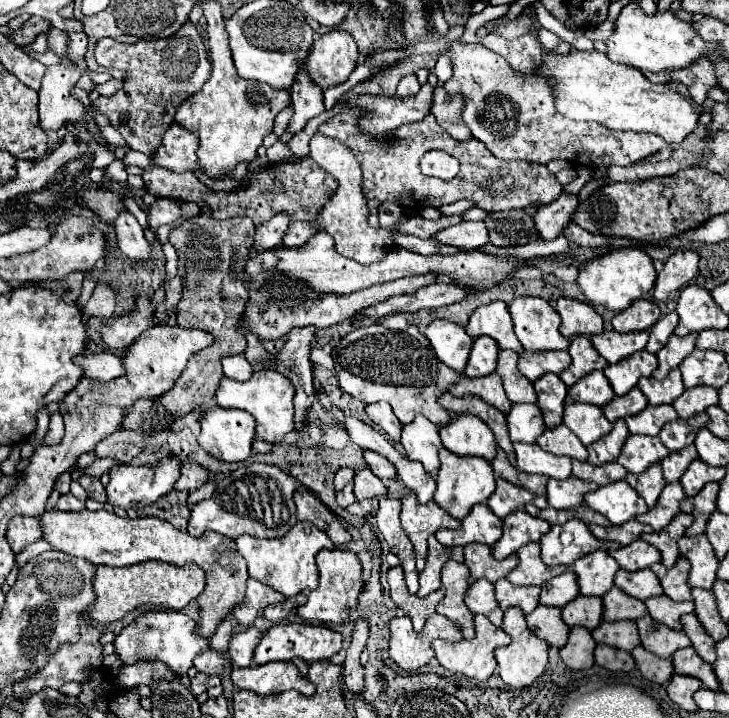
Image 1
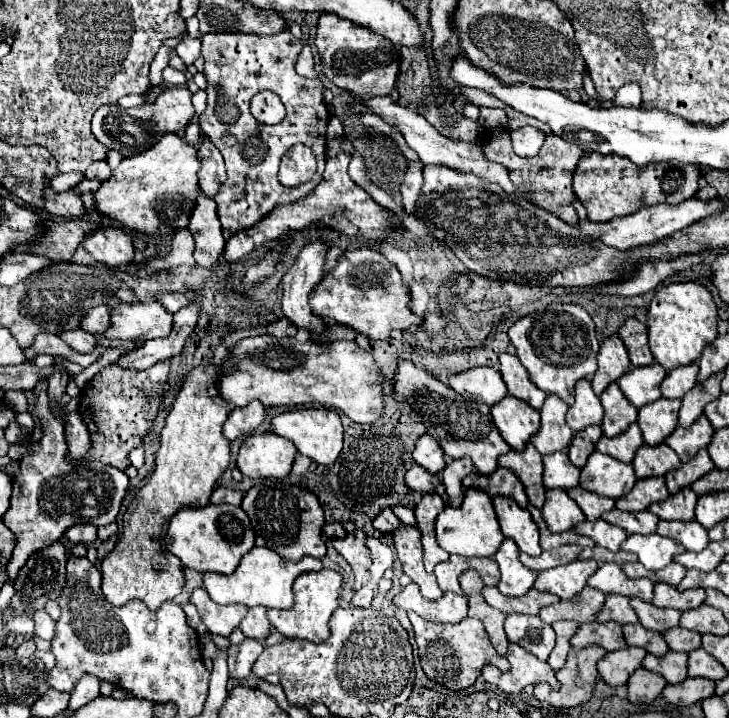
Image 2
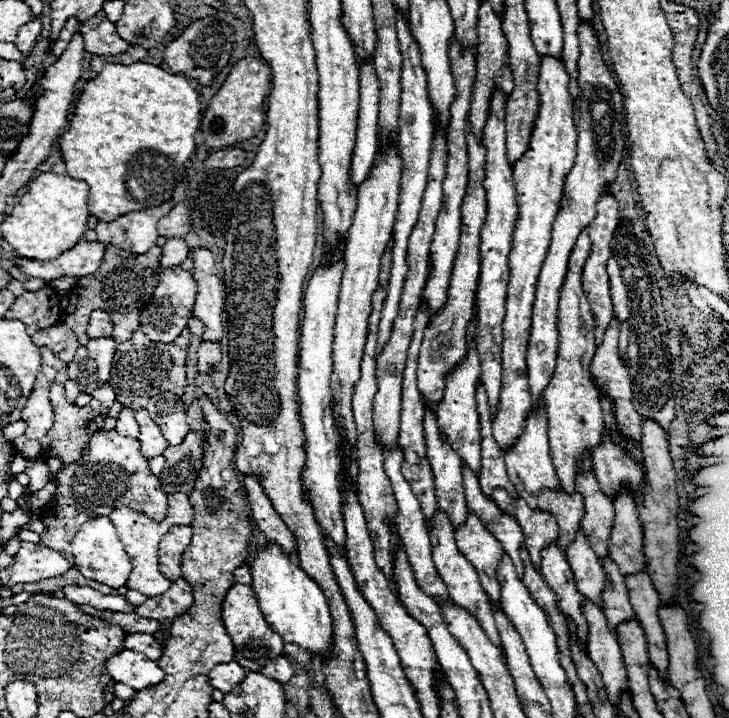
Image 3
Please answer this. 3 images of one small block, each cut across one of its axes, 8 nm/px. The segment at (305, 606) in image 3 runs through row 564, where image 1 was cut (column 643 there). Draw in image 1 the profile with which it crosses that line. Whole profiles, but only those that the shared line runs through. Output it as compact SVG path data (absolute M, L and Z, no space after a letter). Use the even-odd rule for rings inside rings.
M622 248L622 250L612 250L610 254L604 254L592 262L584 264L584 268L580 270L580 276L578 276L578 286L582 288L582 292L586 294L586 298L592 304L602 304L608 310L622 312L622 310L630 308L634 300L640 300L654 288L656 276L658 276L658 272L654 270L652 258L644 250Z

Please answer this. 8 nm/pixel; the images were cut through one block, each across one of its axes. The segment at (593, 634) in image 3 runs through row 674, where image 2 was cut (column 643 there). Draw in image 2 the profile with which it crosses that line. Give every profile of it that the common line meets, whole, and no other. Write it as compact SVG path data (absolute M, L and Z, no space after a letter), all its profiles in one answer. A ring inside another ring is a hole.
M630 598L630 604L632 604L634 612L638 614L640 624L644 628L648 628L648 630L654 630L654 632L664 634L666 630L676 628L678 622L680 622L680 614L682 612L678 612L678 610L672 610L672 608L656 608L654 604L644 602L640 598Z

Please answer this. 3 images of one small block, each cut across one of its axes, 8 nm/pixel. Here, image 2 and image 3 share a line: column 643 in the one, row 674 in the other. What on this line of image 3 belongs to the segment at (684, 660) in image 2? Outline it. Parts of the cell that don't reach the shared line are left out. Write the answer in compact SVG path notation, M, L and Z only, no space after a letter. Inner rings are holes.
M648 572L630 574L624 576L630 602L634 604L634 612L644 628L644 636L648 640L648 658L650 662L660 670L662 676L666 676L668 670L668 652L666 652L666 636L658 618L658 604L660 596L654 590L654 584L648 576Z

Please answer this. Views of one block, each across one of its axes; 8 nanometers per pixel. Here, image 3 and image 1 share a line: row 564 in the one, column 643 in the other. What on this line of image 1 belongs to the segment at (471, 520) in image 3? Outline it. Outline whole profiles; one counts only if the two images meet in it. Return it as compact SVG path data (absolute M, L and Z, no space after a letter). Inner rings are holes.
M660 464L650 466L650 470L646 470L646 474L626 474L626 482L646 500L646 504L650 508L654 508L658 496L662 494L662 490L666 486Z

